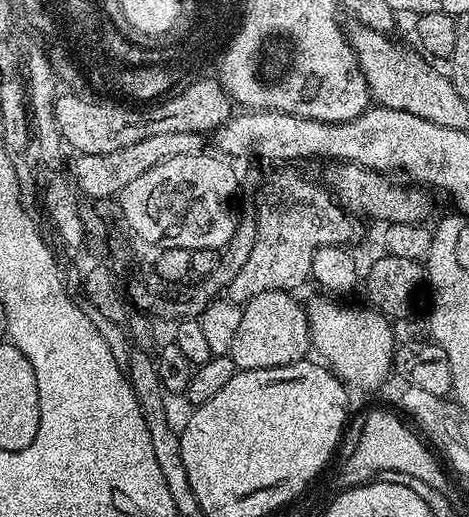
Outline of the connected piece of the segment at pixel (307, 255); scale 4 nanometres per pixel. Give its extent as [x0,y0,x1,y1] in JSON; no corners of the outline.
[229,166,363,306]

